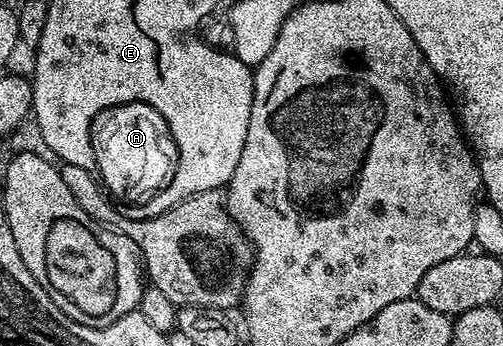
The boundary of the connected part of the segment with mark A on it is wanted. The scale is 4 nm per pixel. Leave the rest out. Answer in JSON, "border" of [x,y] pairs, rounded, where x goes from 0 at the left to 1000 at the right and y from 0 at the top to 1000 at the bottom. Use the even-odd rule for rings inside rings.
{"border":[[[262,277],[262,289],[229,289],[229,301],[231,370],[223,370],[223,382],[175,387],[175,439],[183,439],[183,474],[175,474],[175,497],[187,491],[187,517],[195,538],[241,613],[284,618],[296,601],[298,584],[312,578],[314,561],[342,543],[342,517],[350,512],[350,497],[358,497],[358,405],[350,405],[342,384],[342,347],[328,341],[326,324],[316,324],[310,301],[296,289],[270,289],[270,277]]]}

